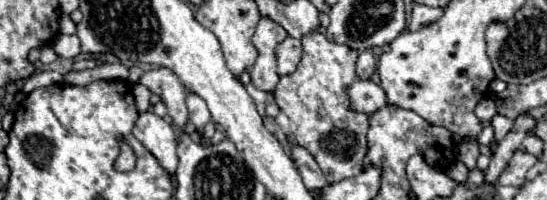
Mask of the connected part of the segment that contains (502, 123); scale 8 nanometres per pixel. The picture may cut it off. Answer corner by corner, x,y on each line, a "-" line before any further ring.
498,114
492,118
492,126
494,126
494,142
500,142
512,130
512,120

